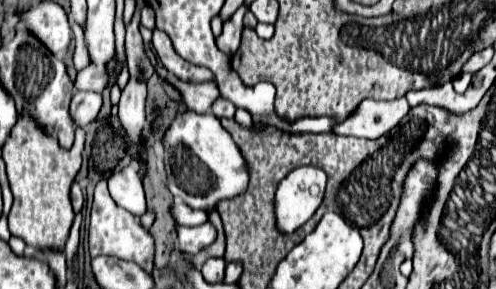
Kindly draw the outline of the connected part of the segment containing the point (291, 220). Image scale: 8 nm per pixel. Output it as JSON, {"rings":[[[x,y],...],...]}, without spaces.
{"rings":[[[296,167],[276,187],[274,217],[278,231],[290,235],[300,229],[320,207],[326,173],[318,167]]]}

